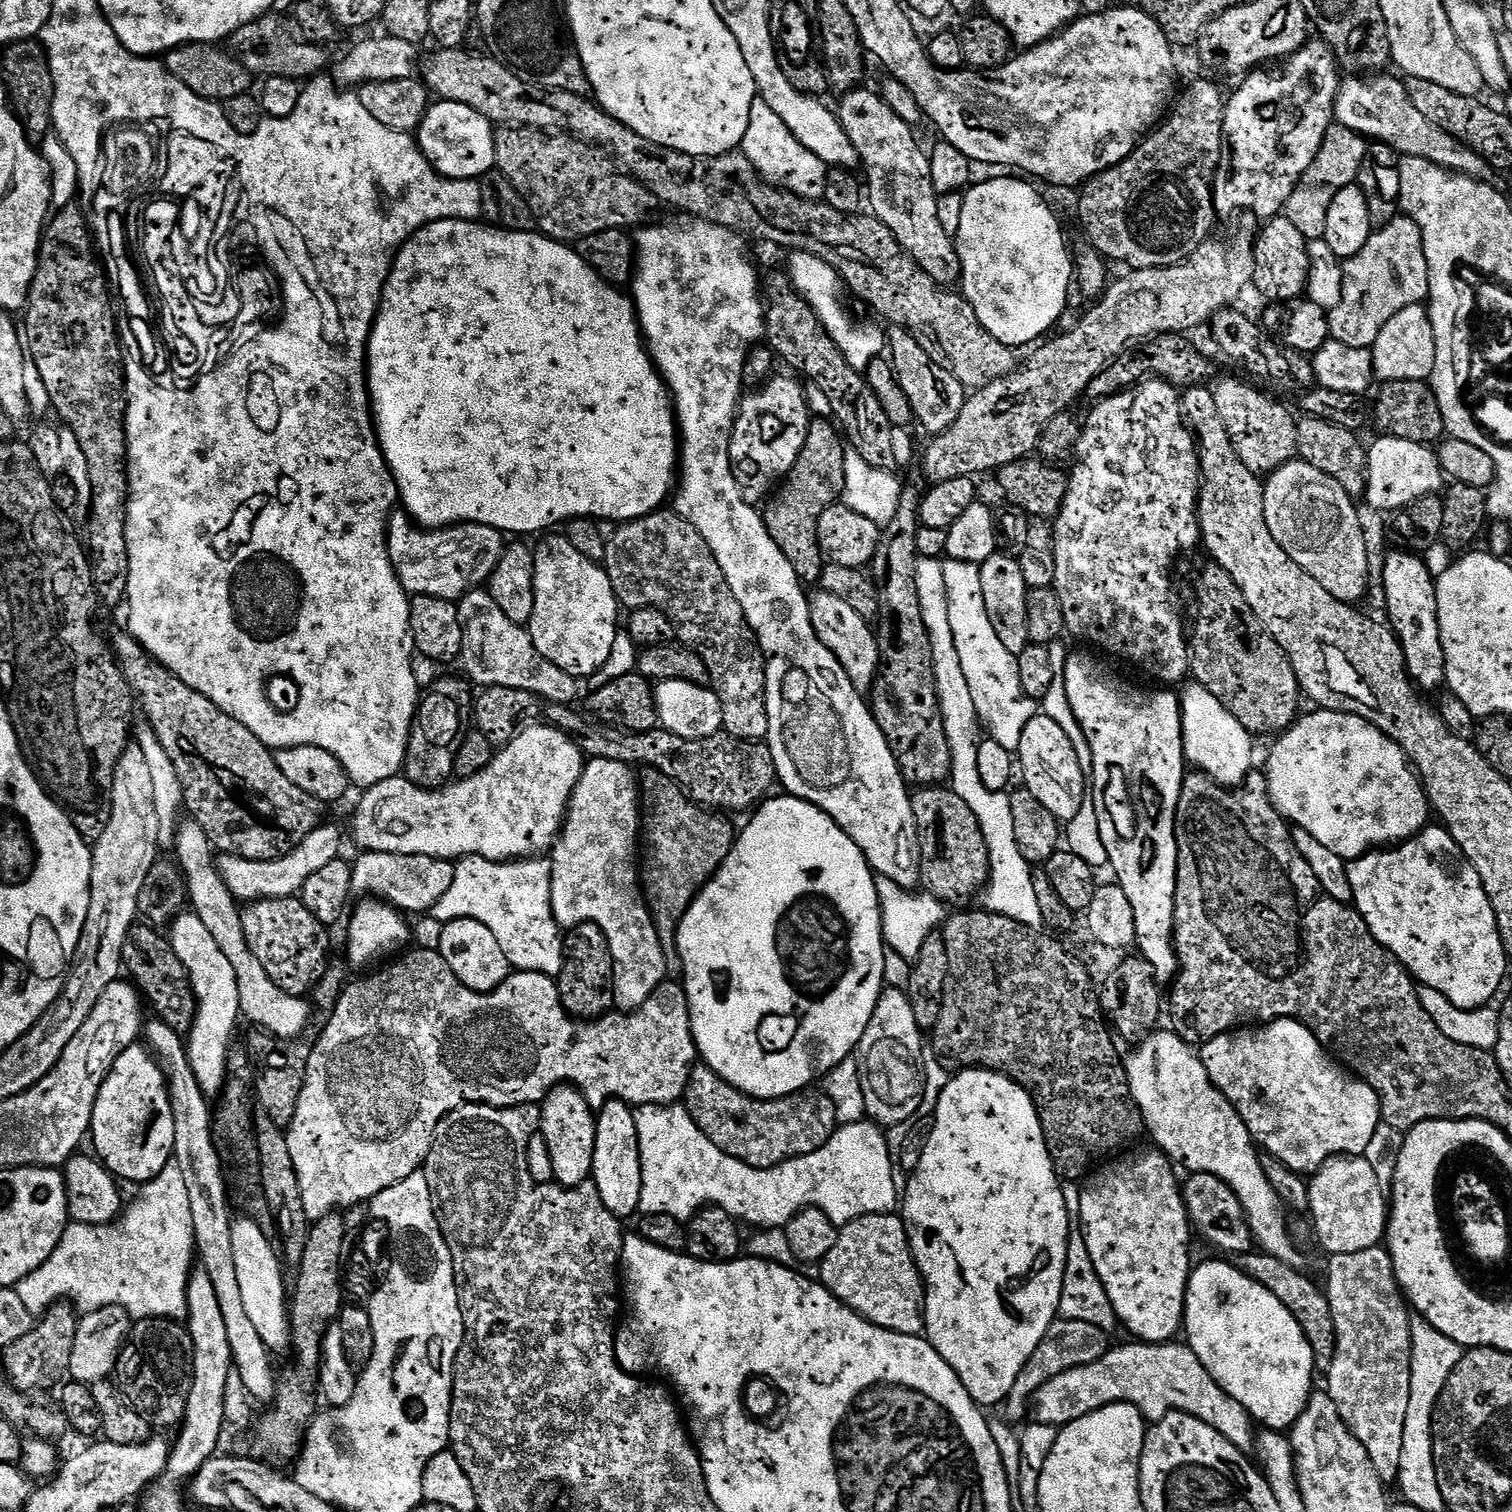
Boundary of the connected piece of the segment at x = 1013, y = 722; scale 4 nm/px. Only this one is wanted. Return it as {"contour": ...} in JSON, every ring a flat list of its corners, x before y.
{"contour":[[945,559,943,565,942,578,946,578,946,602,950,606,950,630,954,633,954,647,958,649,958,659,962,661,962,674,966,674,970,695,974,698,976,719,980,721,987,739,998,742,1008,752,1019,753,1022,730,1026,730,1026,722,1030,722,1030,718,1038,714,1037,701,1031,700,1022,690,1016,656,1010,654,1006,646,1002,646,998,633,990,623,990,614,986,614,986,597,982,595,980,565,950,559]]}

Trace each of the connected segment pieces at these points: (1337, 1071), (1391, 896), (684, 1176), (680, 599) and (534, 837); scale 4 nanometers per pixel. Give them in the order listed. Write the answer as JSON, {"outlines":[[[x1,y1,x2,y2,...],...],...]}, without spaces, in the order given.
{"outlines":[[[1274,1020,1271,1024,1245,1026,1236,1029,1235,1032,1218,1034,1218,1038,1203,1044,1199,1049,1198,1055,1200,1061,1206,1066,1206,1074,1210,1074,1210,1082,1214,1082,1216,1089,1232,1103,1234,1110,1238,1110,1242,1122,1246,1122,1246,1126,1250,1130,1253,1141,1267,1155,1278,1158,1283,1164,1290,1166,1290,1170,1295,1172,1315,1174,1330,1159,1341,1156,1363,1157,1366,1146,1370,1146,1370,1138,1374,1138,1374,1130,1378,1130,1378,1126,1382,1123,1380,1118,1380,1099,1376,1091,1368,1083,1360,1079,1359,1076,1349,1072,1347,1068,1337,1063,1330,1055,1328,1049,1322,1047,1318,1042,1316,1035,1306,1025,1299,1024,1297,1020]],[[1424,827,1402,844,1370,850,1356,860,1347,861,1354,907,1375,940,1407,968,1417,985,1438,990,1438,994,1462,1010,1483,1008,1493,1003,1496,991,1503,986,1510,957,1503,948,1494,906,1486,898,1478,870,1462,854,1447,828,1432,827]],[[855,1055,847,1056,842,1062,838,1062,836,1069,823,1077,822,1088,836,1103,836,1119,841,1124,831,1136,830,1142,802,1158,790,1159,776,1167,761,1169,748,1166,740,1159,730,1158,725,1152,718,1150,718,1146,714,1146,714,1142,710,1142,710,1138,706,1138,706,1134,698,1130,698,1122,690,1118,683,1103,639,1105,635,1113,642,1158,640,1212,645,1216,670,1214,670,1218,687,1222,701,1208,715,1206,726,1210,745,1225,748,1223,754,1225,754,1228,768,1229,785,1227,800,1210,806,1208,822,1209,832,1224,839,1228,871,1213,895,1211,898,1206,898,1188,896,1192,896,1170,889,1154,887,1135,875,1121,859,1122,866,1116,866,1098,862,1098,862,1082]],[[661,510,659,512,651,512,650,515,643,516,637,520,621,523,617,527,615,534,607,537,607,542,608,545,606,546,606,554,604,555,602,566,608,572,610,582,614,586,614,594,621,605,628,610,657,608,660,611,664,611,670,622,673,623,673,628,676,631,676,640,683,644,685,648,693,648,702,658,702,662,706,662,710,687,713,692,718,694,718,702,722,702,723,731,739,740,767,741,768,715,766,714,766,670,764,669,766,657,756,640,756,631,748,625,748,619,738,602,738,598,734,598,734,590,730,590,730,582,726,582,726,574,722,574,722,566,718,566,718,558,714,558,710,546,706,546,706,538,702,538,702,534,698,534,698,530,694,530,694,526,690,522,686,522,686,518,679,516,675,510]],[[537,722,520,729,516,737,509,744,504,745,493,755,490,766,478,774,465,780,456,780,442,788,419,788,408,780,407,775,391,776,386,782,378,782,373,788,367,789,356,808,356,817,352,820,352,832,356,835,356,844,364,852,389,852,390,854,422,854,440,860,459,861,465,856,481,856,487,860,519,860,521,858,536,858,547,853,555,845,560,830,564,826,564,817,568,814,568,802,572,799,572,792,577,782,582,778,586,757,580,751,574,740,565,732,559,732,547,722]]]}

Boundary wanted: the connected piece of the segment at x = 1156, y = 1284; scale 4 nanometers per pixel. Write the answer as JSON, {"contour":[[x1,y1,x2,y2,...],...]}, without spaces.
{"contour":[[1152,1146,1145,1152,1131,1152,1124,1154,1129,1156,1121,1155,1115,1162,1097,1167,1083,1181,1078,1226,1084,1232,1090,1262,1094,1262,1094,1270,1098,1270,1102,1286,1106,1286,1106,1294,1110,1298,1110,1306,1114,1306,1117,1321,1125,1324,1136,1335,1133,1337,1137,1341,1167,1344,1175,1341,1184,1327,1184,1299,1188,1277,1194,1267,1194,1260,1188,1257,1190,1221,1184,1209,1182,1184,1179,1179,1176,1181,1177,1169,1172,1161]]}

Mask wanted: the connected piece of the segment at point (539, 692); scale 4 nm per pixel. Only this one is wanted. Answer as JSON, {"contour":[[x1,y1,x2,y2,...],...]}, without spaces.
{"contour":[[468,592,459,600,458,607,462,622,462,650,458,660,464,663,463,675,473,685,481,689,510,686,514,690,526,690,549,704,577,703,581,681,566,674,566,670,558,670,554,662,546,662,528,639,527,627,510,622,510,618,502,614,502,606,494,602,491,592]]}

